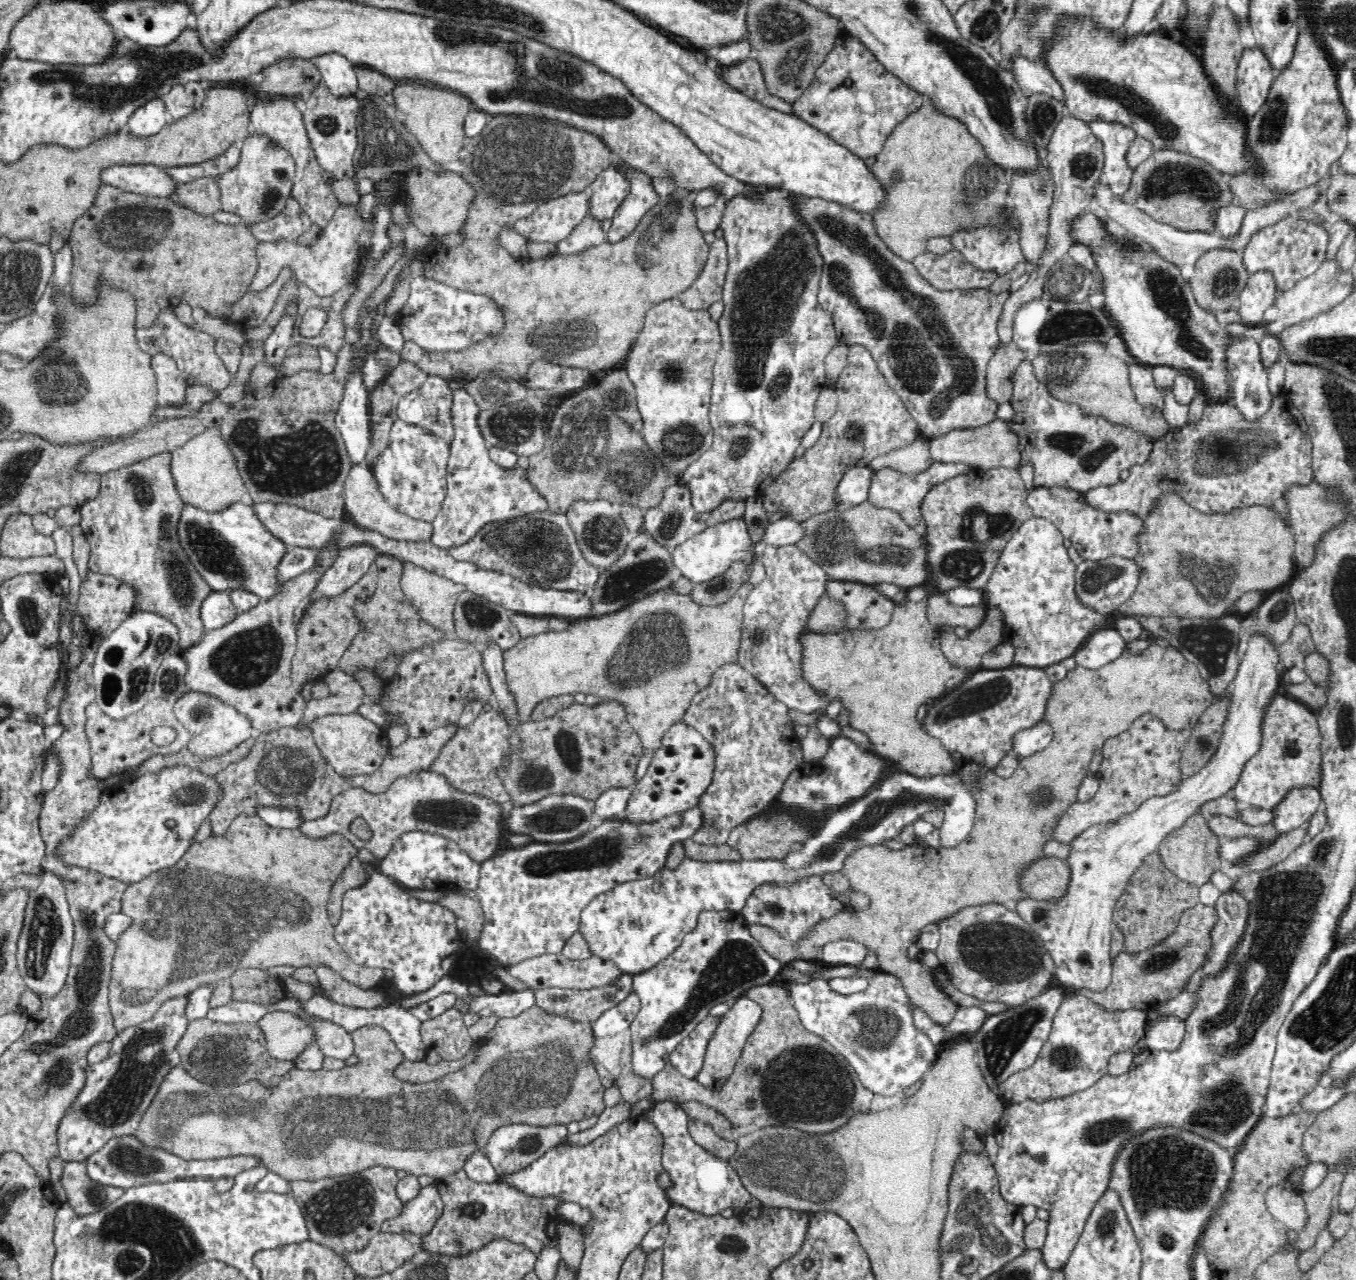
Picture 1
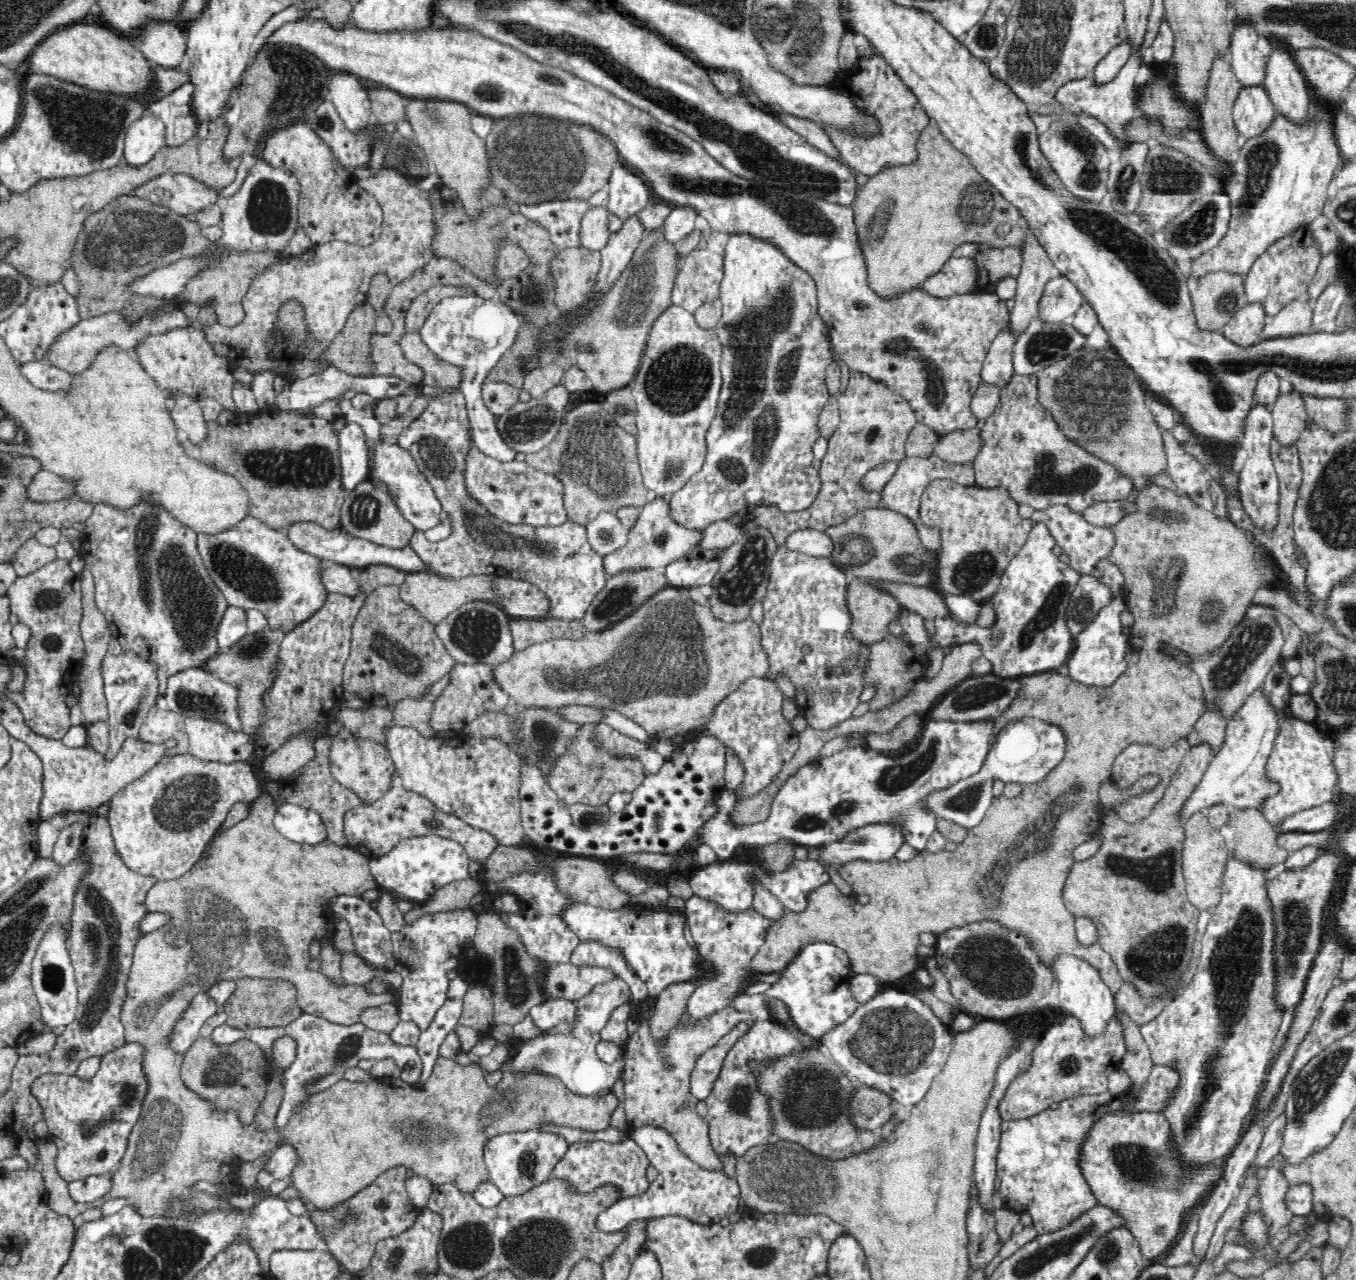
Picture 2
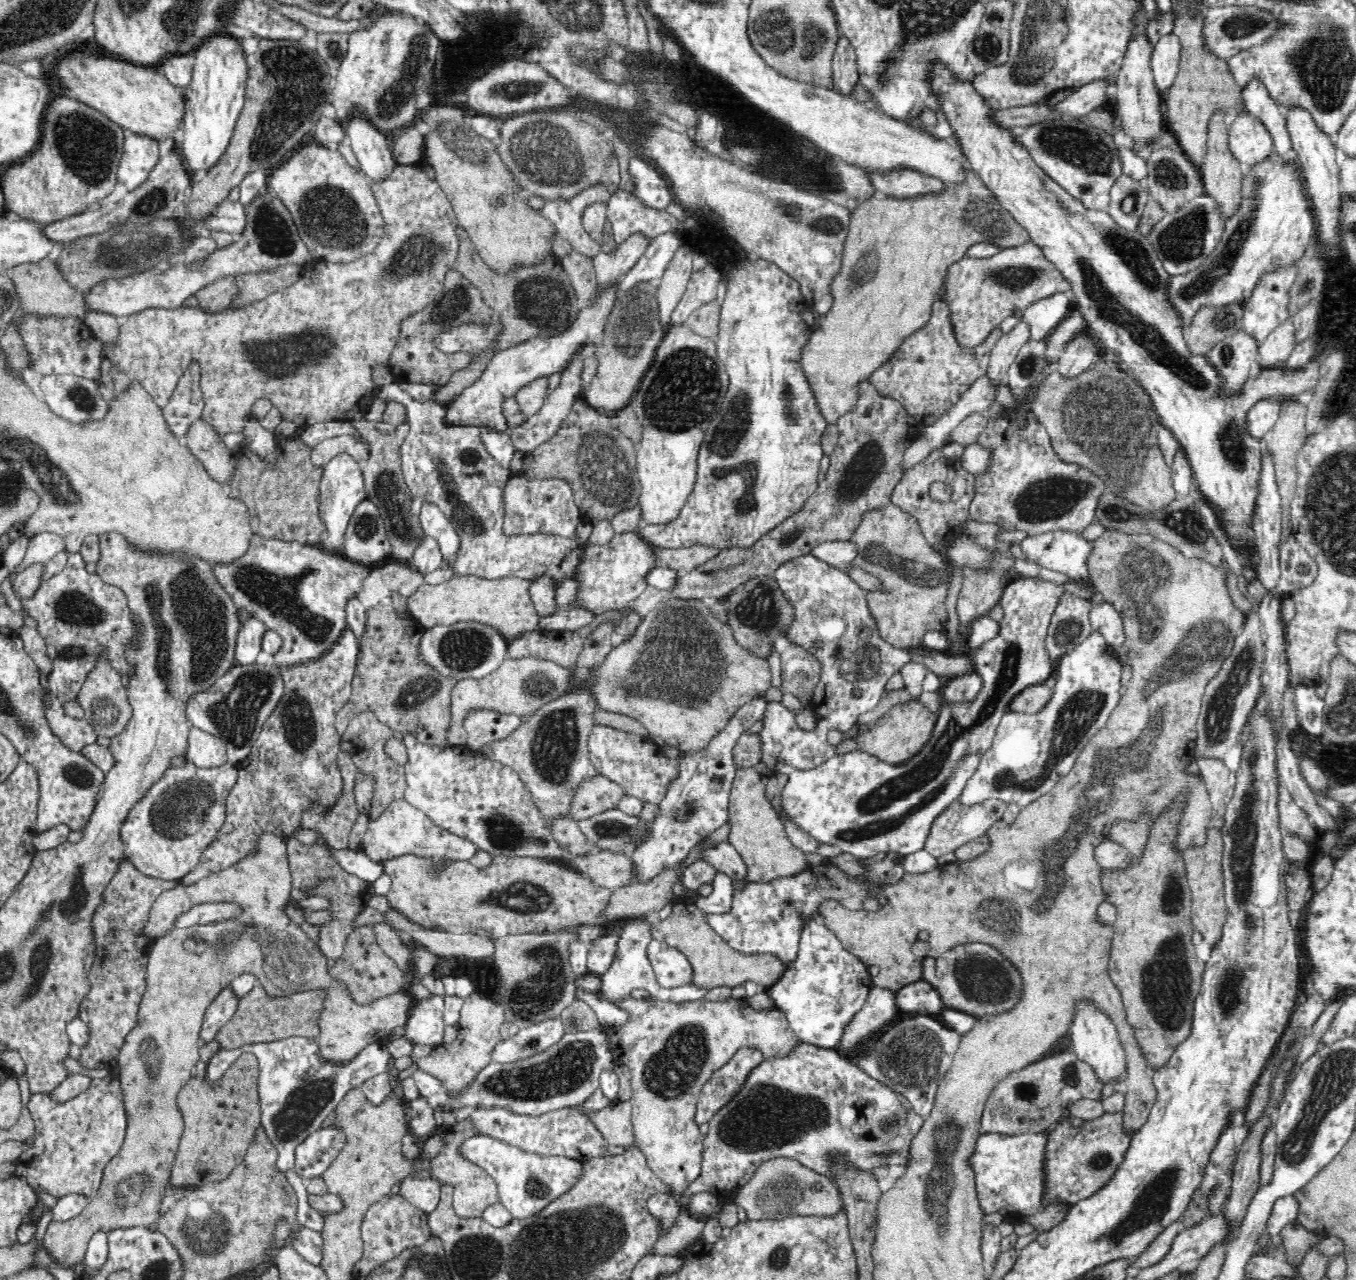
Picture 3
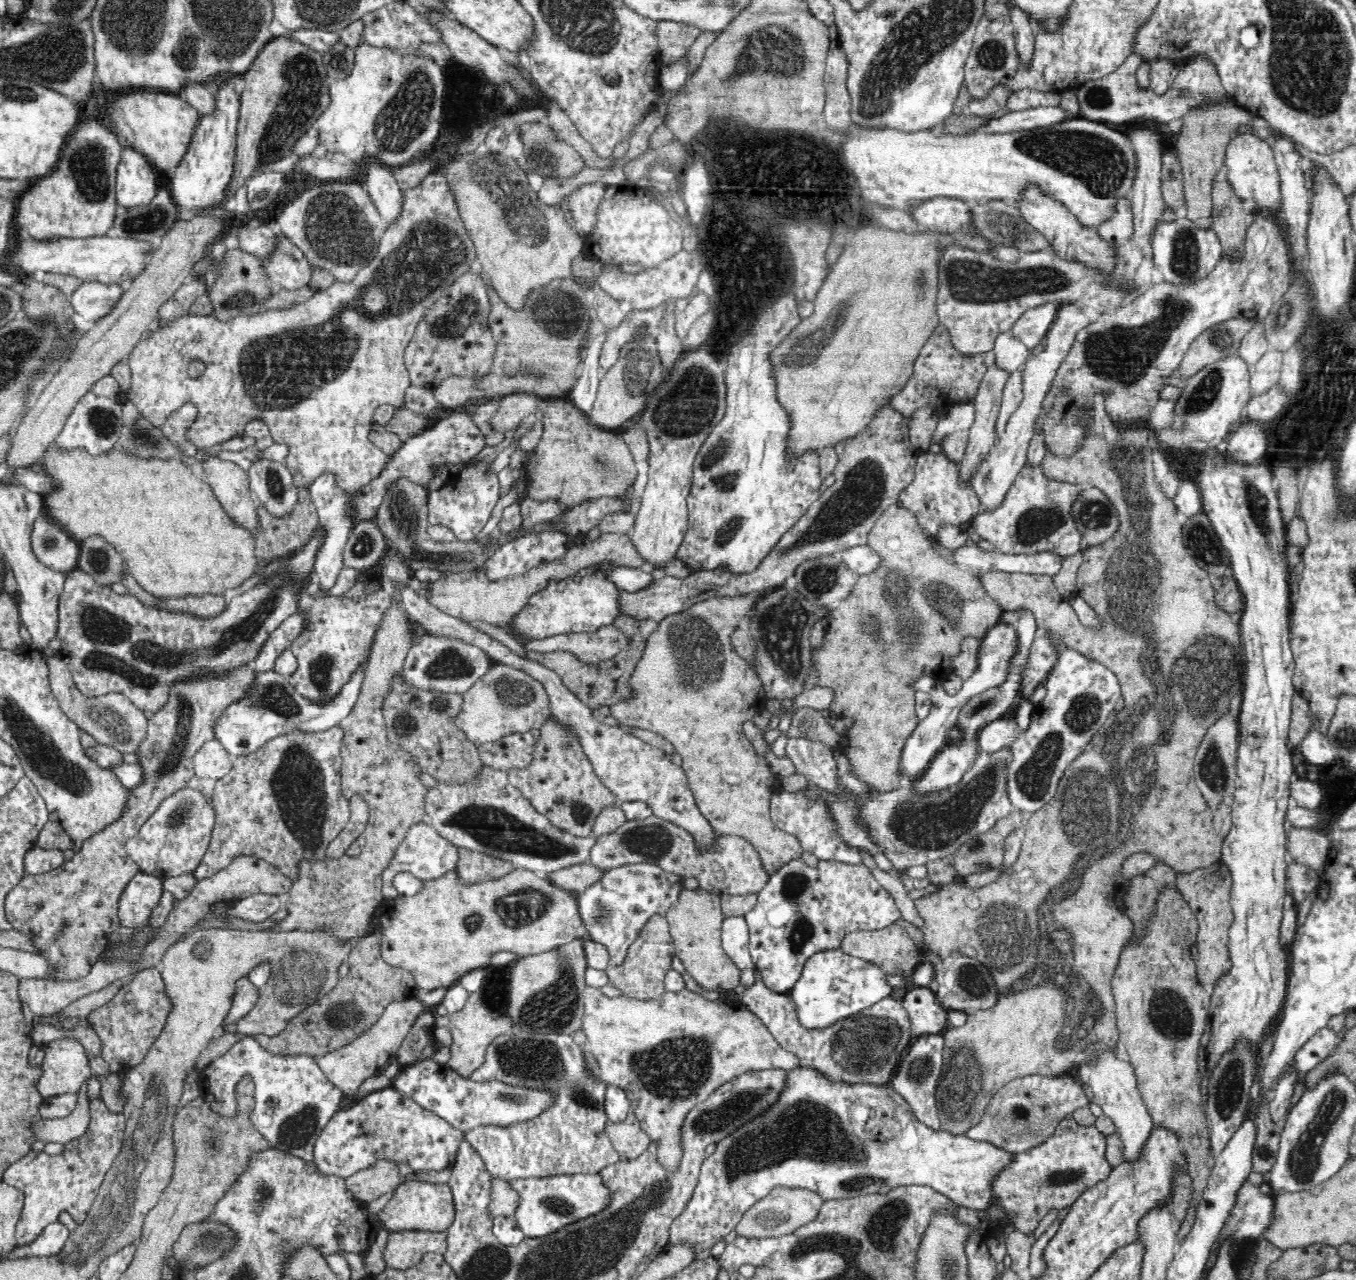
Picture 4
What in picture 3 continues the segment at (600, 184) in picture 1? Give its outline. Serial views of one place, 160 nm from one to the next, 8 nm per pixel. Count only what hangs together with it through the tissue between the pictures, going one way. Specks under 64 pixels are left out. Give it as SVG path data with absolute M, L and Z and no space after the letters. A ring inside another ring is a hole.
M632 157L630 159L630 174L636 184L634 198L646 207L652 207L656 211L665 210L673 196L668 190L668 182L659 174L655 166L651 166L646 160Z

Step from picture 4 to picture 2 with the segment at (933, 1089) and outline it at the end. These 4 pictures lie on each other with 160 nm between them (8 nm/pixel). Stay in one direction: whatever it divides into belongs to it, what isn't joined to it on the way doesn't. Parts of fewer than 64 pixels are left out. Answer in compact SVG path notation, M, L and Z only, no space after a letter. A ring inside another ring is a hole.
M883 984L874 996L856 1005L841 1023L836 1023L824 1031L819 1038L819 1043L832 1060L845 1068L854 1084L876 1086L876 1090L880 1088L892 1094L898 1102L914 1106L926 1096L934 1077L946 1064L951 1054L953 1040L954 1032L940 1022L940 1018L924 1001L892 984Z

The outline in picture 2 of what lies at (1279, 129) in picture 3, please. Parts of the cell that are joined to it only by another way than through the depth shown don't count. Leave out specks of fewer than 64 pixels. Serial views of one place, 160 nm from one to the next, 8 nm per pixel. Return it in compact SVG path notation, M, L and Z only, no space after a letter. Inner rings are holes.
M1233 16L1230 34L1231 71L1240 87L1260 87L1265 84L1266 58L1258 48L1260 38L1253 24Z

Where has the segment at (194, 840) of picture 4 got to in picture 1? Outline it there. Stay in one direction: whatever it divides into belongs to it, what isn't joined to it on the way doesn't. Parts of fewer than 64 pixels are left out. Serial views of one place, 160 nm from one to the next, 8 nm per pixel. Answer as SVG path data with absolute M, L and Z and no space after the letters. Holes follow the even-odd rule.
M176 764L172 768L162 768L162 772L144 774L138 780L108 788L101 795L98 809L80 819L79 826L75 827L68 839L61 839L57 843L54 855L64 859L66 866L84 867L126 884L140 881L150 876L150 872L178 864L184 853L196 844L193 839L198 833L197 829L223 798L220 786L215 776L207 776L188 766Z

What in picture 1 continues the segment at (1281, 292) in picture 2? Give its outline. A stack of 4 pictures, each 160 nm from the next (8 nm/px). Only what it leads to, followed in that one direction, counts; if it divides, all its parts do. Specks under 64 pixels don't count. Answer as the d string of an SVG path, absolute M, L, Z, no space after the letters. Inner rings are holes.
M1290 216L1272 226L1266 226L1250 236L1248 244L1241 251L1243 266L1249 274L1269 270L1274 277L1276 289L1286 293L1299 280L1314 274L1322 266L1322 262L1325 261L1327 243L1328 233L1322 225Z

